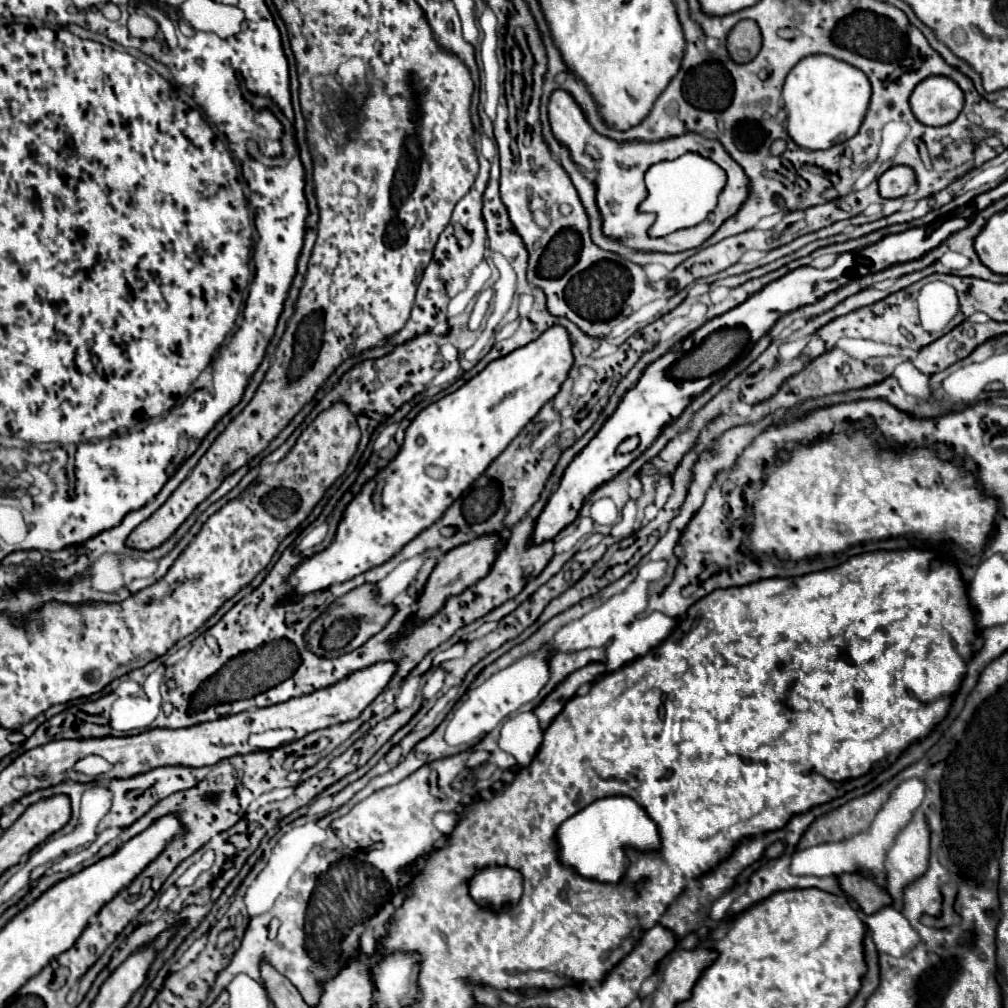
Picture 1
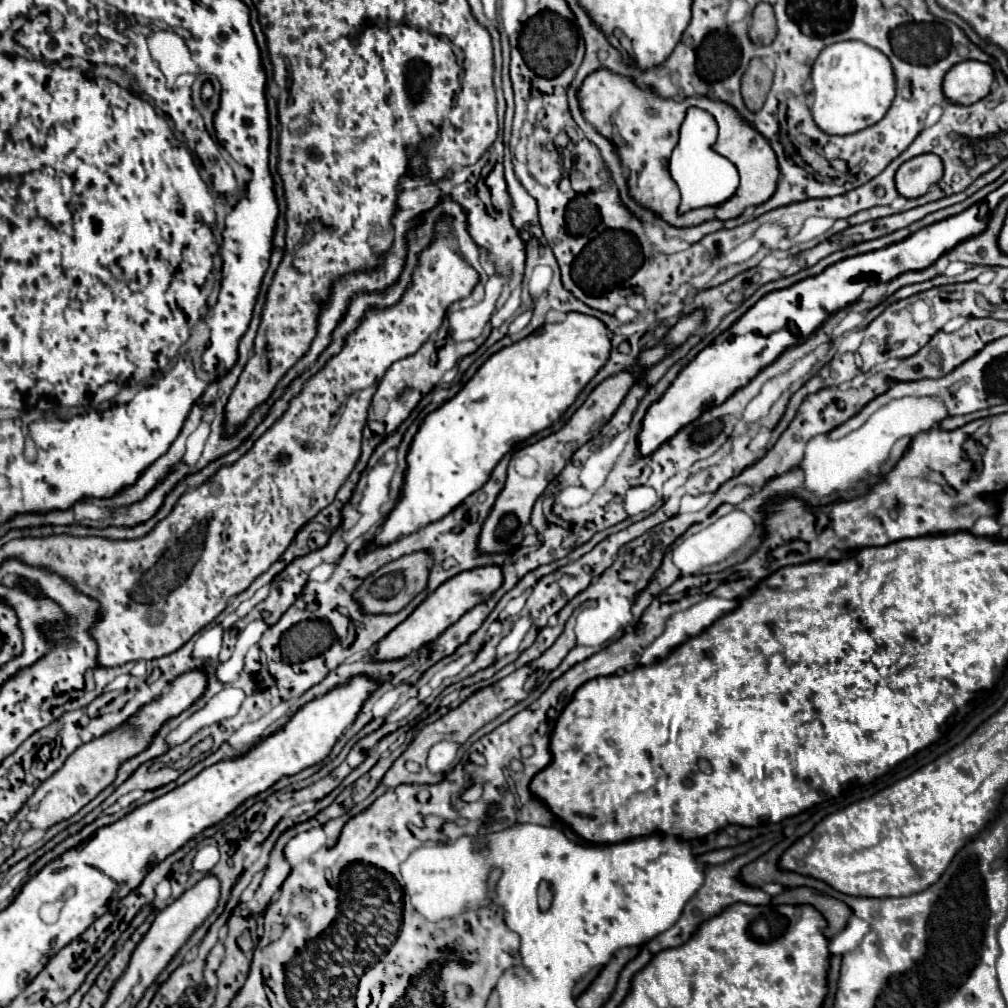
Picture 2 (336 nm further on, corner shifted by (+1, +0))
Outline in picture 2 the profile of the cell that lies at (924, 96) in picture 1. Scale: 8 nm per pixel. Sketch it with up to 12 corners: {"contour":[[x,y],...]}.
{"contour":[[964,60],[944,76],[944,96],[968,106],[990,92],[990,64]]}

